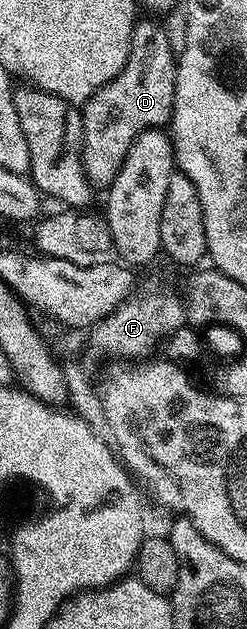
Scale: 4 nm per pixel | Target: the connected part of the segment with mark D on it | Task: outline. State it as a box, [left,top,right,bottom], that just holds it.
[81,18,177,189]

